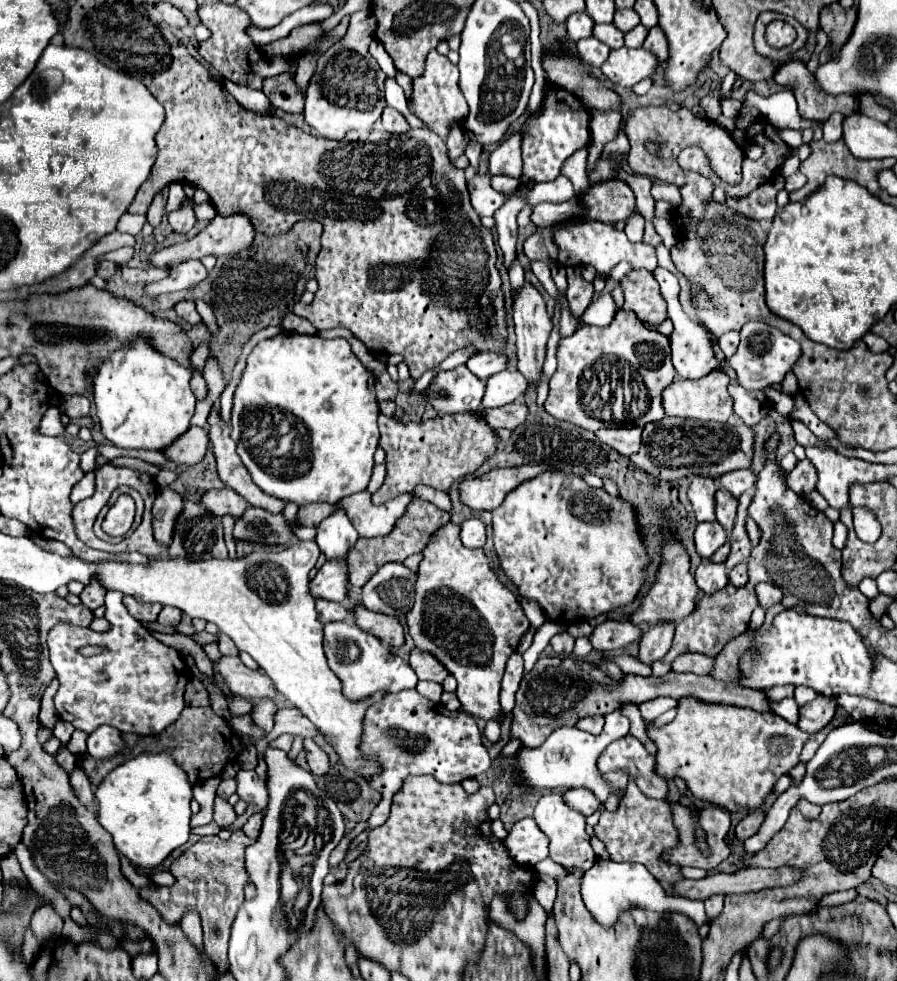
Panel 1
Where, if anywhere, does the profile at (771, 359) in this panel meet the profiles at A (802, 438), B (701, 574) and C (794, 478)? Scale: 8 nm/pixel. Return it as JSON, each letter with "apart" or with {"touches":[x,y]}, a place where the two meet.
{"A":"apart","B":"apart","C":"apart"}

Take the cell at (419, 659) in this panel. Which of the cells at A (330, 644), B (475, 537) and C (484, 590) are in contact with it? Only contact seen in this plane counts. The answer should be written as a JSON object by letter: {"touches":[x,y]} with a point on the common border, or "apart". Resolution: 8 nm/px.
{"A":{"touches":[413,670]},"B":"apart","C":{"touches":[434,657]}}

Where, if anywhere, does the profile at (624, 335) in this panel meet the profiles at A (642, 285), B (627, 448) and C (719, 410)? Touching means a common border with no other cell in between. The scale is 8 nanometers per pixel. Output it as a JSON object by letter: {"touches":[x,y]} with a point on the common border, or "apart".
{"A":{"touches":[634,313]},"B":{"touches":[619,427]},"C":{"touches":[661,396]}}

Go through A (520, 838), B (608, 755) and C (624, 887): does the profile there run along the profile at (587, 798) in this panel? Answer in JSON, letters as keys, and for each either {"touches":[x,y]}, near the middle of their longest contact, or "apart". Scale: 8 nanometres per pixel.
{"A":"apart","B":"apart","C":"apart"}

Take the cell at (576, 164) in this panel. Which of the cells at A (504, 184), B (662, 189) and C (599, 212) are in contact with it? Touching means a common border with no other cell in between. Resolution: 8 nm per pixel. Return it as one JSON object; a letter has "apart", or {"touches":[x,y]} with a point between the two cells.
{"A":"apart","B":"apart","C":{"touches":[585,191]}}

